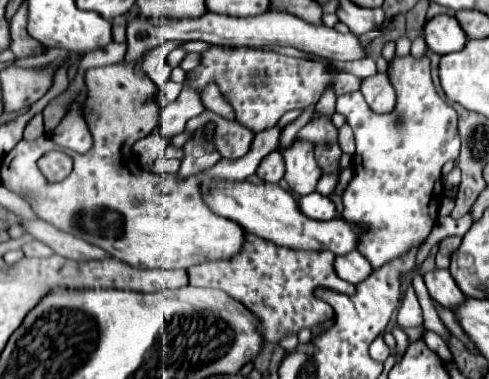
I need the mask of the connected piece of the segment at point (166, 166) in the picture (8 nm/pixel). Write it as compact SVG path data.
M161 159L159 163L155 163L153 171L155 173L177 173L179 165L181 165L179 159Z

